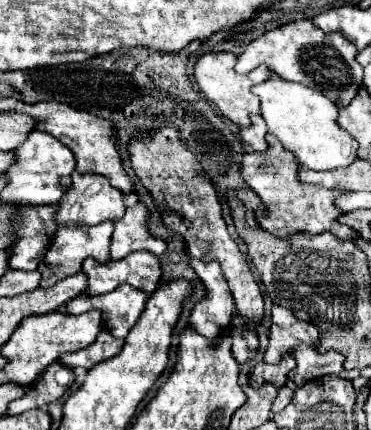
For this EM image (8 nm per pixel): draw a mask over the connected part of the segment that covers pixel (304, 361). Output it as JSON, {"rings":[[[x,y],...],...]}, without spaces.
{"rings":[[[296,344],[296,348],[292,348],[292,358],[296,360],[296,368],[288,374],[288,380],[292,380],[296,386],[326,374],[340,374],[344,362],[344,356],[336,350],[322,354],[306,344]]]}

